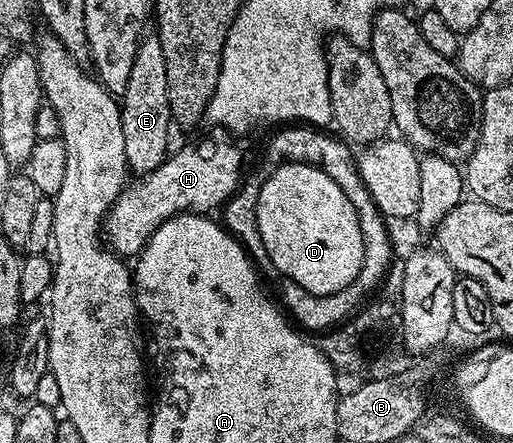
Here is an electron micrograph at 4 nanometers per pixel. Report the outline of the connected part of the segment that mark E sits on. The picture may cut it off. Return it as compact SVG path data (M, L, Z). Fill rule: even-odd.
M147 34L140 39L137 54L133 54L129 82L125 82L119 113L121 130L125 133L125 158L128 169L135 174L157 170L157 166L161 166L161 162L169 155L167 143L171 140L171 128L173 129L169 82L165 75L165 53L161 50L158 35Z

